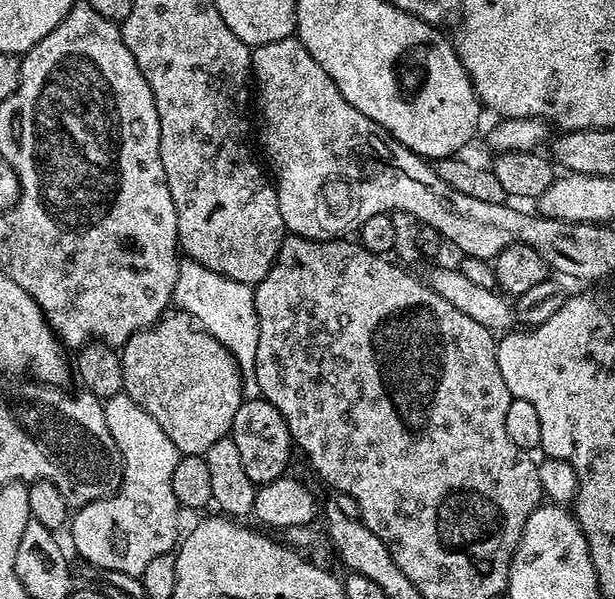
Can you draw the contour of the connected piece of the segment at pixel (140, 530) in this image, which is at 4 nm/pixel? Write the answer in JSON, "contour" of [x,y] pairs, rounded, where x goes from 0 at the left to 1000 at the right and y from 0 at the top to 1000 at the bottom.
{"contour":[[[192,656],[167,666],[172,688],[172,715],[179,715],[179,728],[185,728],[185,741],[192,741],[192,755],[202,766],[202,800],[195,805],[195,815],[176,831],[163,831],[128,846],[115,860],[114,885],[117,878],[117,905],[124,918],[138,933],[141,943],[154,947],[158,953],[211,955],[226,962],[250,935],[250,928],[278,925],[288,917],[293,885],[293,858],[296,846],[286,838],[283,820],[278,813],[278,796],[289,780],[296,763],[289,748],[283,748],[283,735],[263,721],[257,701],[237,688],[237,681],[224,681],[218,668],[205,656]]]}

